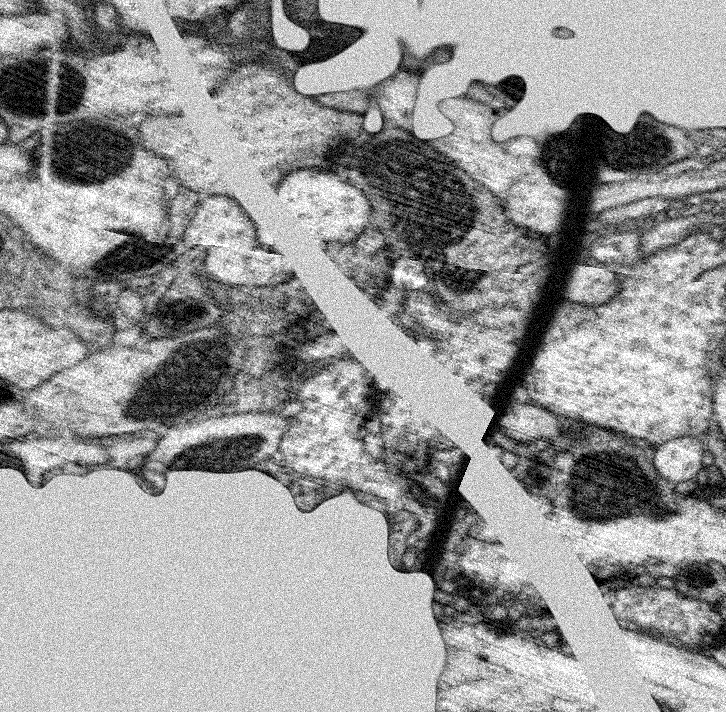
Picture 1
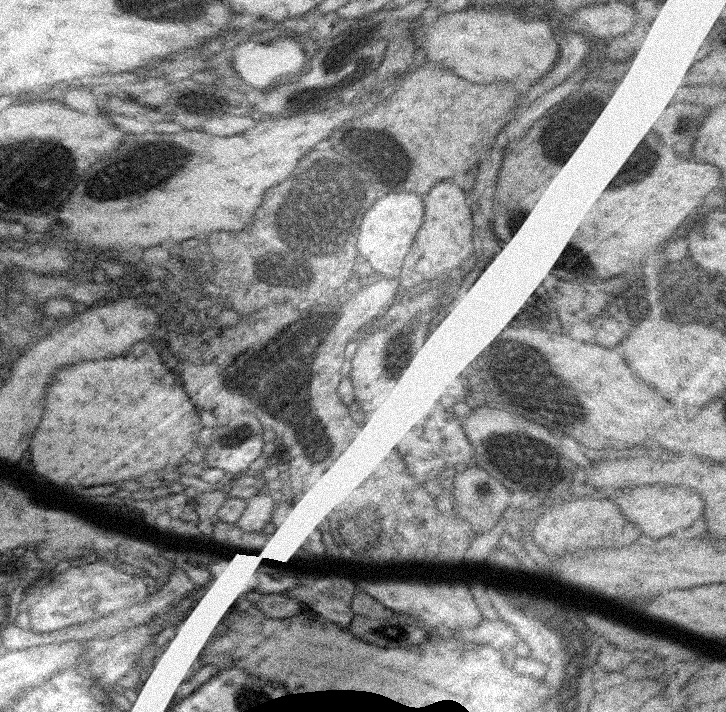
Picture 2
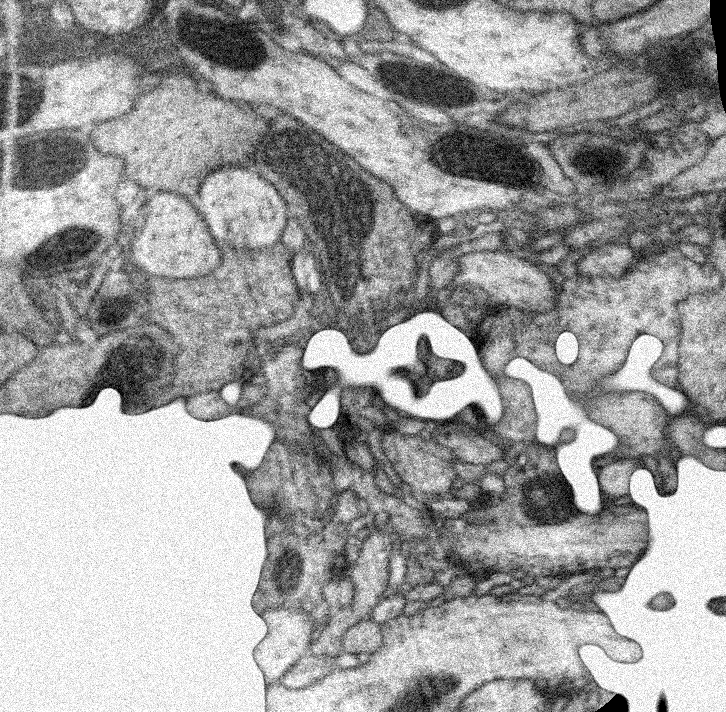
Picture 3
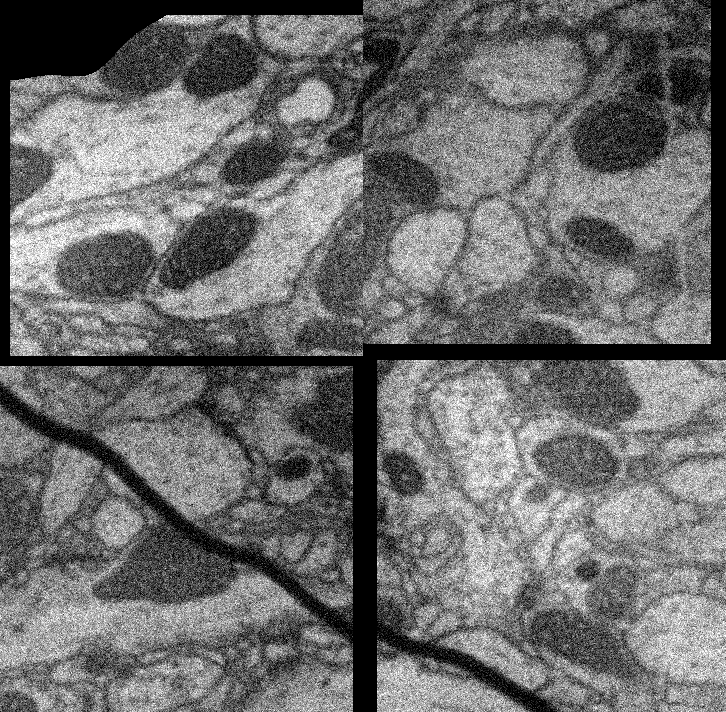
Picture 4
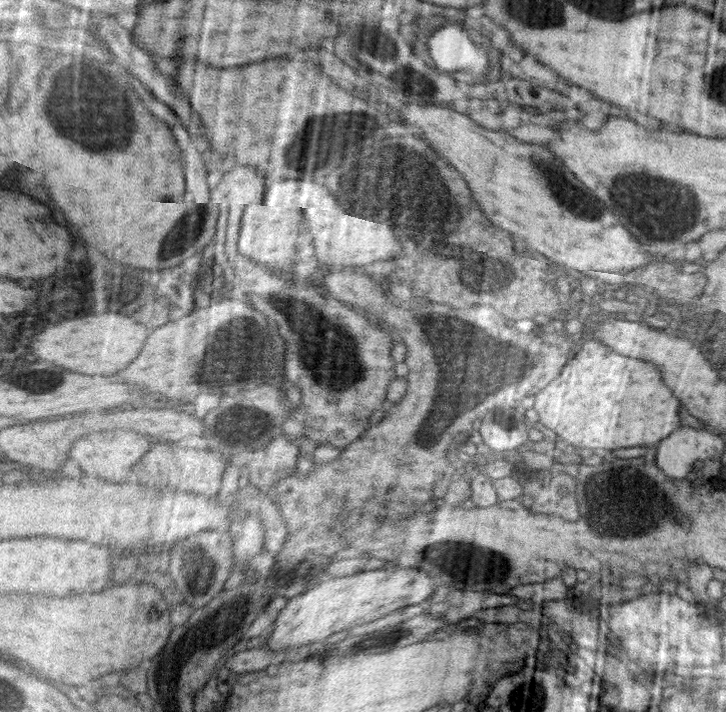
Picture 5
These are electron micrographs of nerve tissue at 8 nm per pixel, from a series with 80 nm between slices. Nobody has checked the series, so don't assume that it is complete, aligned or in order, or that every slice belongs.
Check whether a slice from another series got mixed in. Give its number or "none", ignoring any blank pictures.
none

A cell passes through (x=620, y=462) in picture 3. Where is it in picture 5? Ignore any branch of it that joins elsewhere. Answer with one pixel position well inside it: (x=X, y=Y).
(x=677, y=454)

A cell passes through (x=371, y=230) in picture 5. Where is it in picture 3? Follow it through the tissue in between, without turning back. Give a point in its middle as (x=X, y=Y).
(x=241, y=207)

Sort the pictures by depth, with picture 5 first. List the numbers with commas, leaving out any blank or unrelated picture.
5, 2, 4, 1, 3

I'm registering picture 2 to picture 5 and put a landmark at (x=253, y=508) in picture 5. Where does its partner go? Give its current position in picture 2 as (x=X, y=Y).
(x=490, y=554)

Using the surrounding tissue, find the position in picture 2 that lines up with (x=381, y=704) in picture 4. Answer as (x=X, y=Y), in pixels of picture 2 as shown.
(x=297, y=659)

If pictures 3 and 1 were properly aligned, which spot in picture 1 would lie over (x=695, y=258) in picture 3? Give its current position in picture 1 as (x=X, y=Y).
(x=719, y=240)

